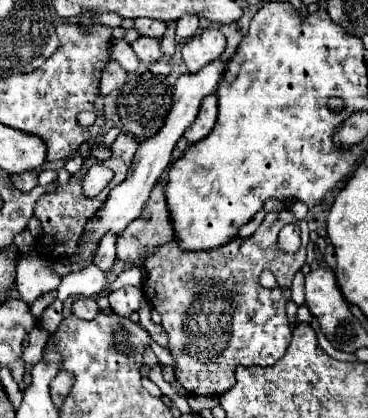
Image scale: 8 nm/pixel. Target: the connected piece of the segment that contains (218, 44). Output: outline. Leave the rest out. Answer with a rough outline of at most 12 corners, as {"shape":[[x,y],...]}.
{"shape":[[204,30],[182,46],[194,74],[226,50],[220,30]]}

